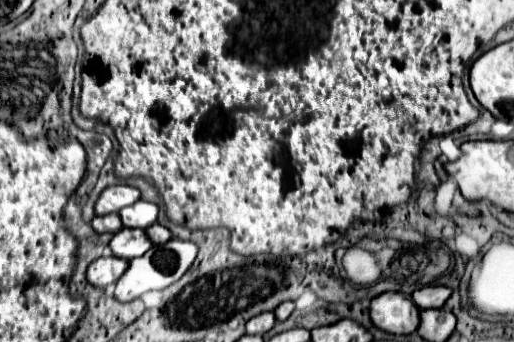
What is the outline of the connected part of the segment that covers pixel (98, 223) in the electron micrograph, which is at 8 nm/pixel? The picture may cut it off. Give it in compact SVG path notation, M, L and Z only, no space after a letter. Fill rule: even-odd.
M104 215L104 217L94 217L92 221L92 227L98 231L98 233L118 233L122 229L122 219L120 215Z

